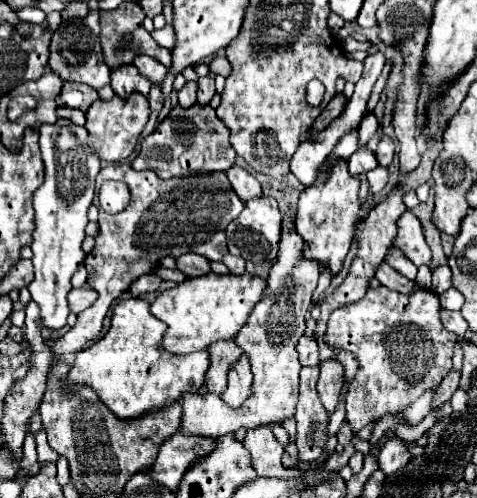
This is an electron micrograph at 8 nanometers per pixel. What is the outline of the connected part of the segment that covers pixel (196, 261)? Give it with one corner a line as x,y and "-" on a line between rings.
182,254
178,258
178,268
186,272
186,276
204,276
210,274
210,260
200,254

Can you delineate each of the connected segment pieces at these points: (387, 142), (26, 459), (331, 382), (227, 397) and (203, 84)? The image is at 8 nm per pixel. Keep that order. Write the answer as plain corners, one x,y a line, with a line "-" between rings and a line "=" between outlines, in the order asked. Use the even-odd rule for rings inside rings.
382,136
380,144
378,144
378,150
376,150
378,166
390,166
392,158
394,158
394,140
388,138
388,136
=
31,433
26,435
23,446
23,458
20,462
20,472
18,472
15,480
22,480
27,475
30,467
37,462
37,452
34,436
=
336,360
322,362
322,370
320,370
320,378
318,378
318,396
322,400
322,408
328,412
328,416
336,410
342,382
344,382
342,378
344,378
344,370
342,370
340,362
336,362
=
242,356
240,362
230,370
228,374
228,388
220,394
220,398
230,406
230,408
240,408
244,400
252,394
252,372
250,372
250,362
248,356
=
214,76
200,78
198,80
198,104
200,106
210,104
210,100
212,100
214,94
216,94
216,90
214,90

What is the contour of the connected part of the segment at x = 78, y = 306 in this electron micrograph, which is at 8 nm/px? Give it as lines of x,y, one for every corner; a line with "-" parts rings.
84,284
82,288
72,288
68,294
68,304
74,314
80,314
94,302
96,302
96,290
92,290
88,284

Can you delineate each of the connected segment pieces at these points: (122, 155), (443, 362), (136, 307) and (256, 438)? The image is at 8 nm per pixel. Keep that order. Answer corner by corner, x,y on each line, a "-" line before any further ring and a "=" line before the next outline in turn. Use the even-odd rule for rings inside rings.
132,94
132,98
128,100
122,100
118,96
114,96
110,102
104,102
104,100
96,100
92,104
92,110
88,110
86,114
86,130
88,130
88,146
90,150
100,158
100,160
106,160
106,162
120,162
120,160
126,160
138,140
140,140
140,134
148,122
148,116
150,116
150,106
148,106
148,100
140,94
=
380,286
380,288
370,288
360,302
352,306
342,306
340,310
334,310
330,314
328,330
324,334
326,342
330,346
336,346
338,350
354,354
354,358
358,360
358,370
354,380
350,382
350,392
346,396
346,420
354,434
360,428
364,428
368,422
382,418
386,414
396,414
402,408
410,406
426,390
436,388
442,382
444,374
452,370
452,350
458,338
456,334
448,332
442,326
438,310
440,310
440,300
430,290
418,290
414,294
404,296
=
128,298
116,304
108,334
90,348
78,352
66,376
70,390
76,386
90,386
120,420
140,418
174,404
186,392
198,392
208,370
206,350
188,356
174,356
162,350
160,342
166,326
158,318
152,318
148,306
150,304
142,298
=
258,428
250,430
244,438
244,448
250,452
252,466
258,476
276,476
276,478
294,478
300,476
300,468
284,468
282,466
282,454
284,446
276,440
270,428

